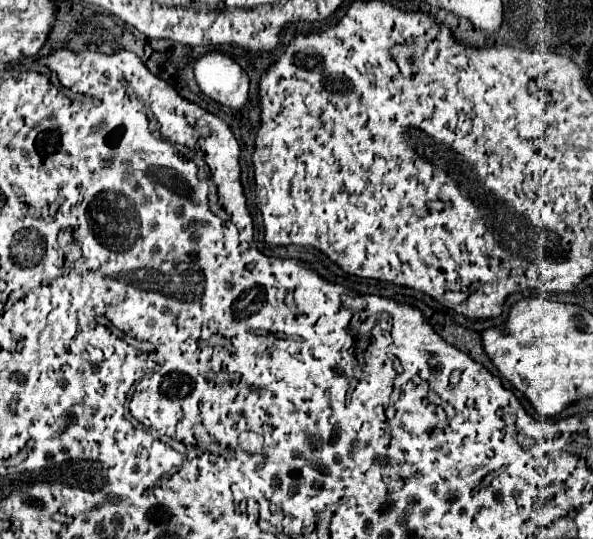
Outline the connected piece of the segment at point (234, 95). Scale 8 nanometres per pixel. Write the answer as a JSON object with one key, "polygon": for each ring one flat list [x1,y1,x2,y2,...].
{"polygon":[[206,53,194,63,194,77,200,91,220,105,240,109,248,101,248,75,228,55]]}

